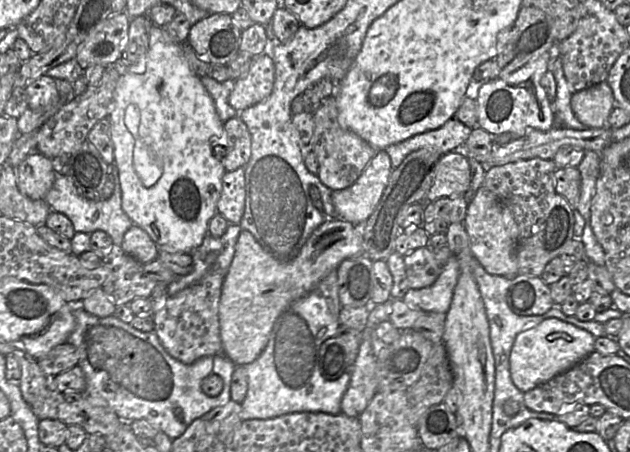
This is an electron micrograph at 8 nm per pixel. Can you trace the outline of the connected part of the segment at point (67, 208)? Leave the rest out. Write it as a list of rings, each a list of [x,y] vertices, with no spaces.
[[[115,163],[110,164],[110,167],[114,173],[115,189],[112,196],[107,200],[88,200],[77,191],[72,178],[69,175],[61,175],[59,173],[55,173],[53,186],[45,195],[44,200],[52,211],[66,215],[72,222],[76,232],[91,234],[94,231],[101,230],[110,235],[114,244],[120,246],[124,234],[134,223],[122,209],[118,168]]]

